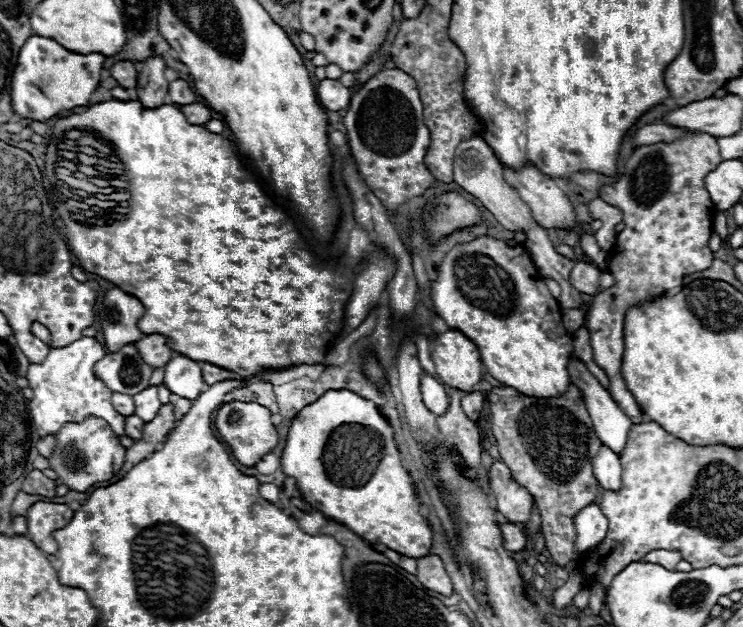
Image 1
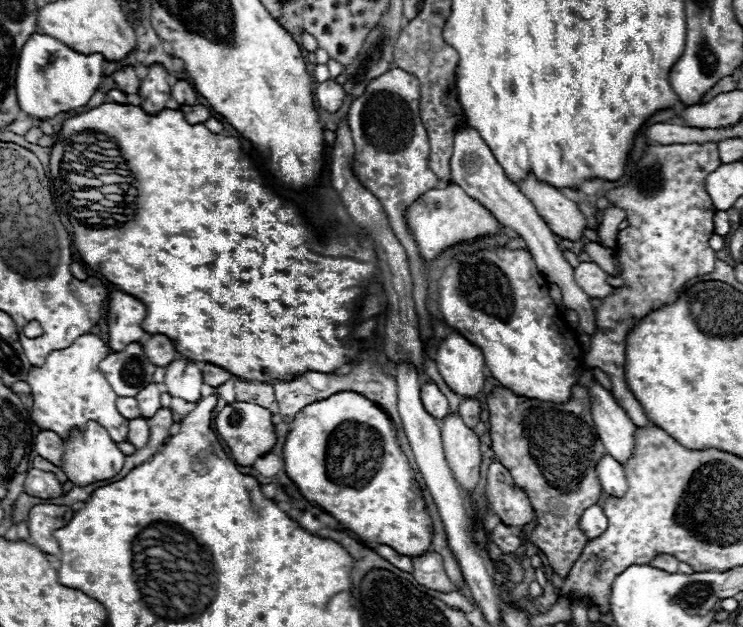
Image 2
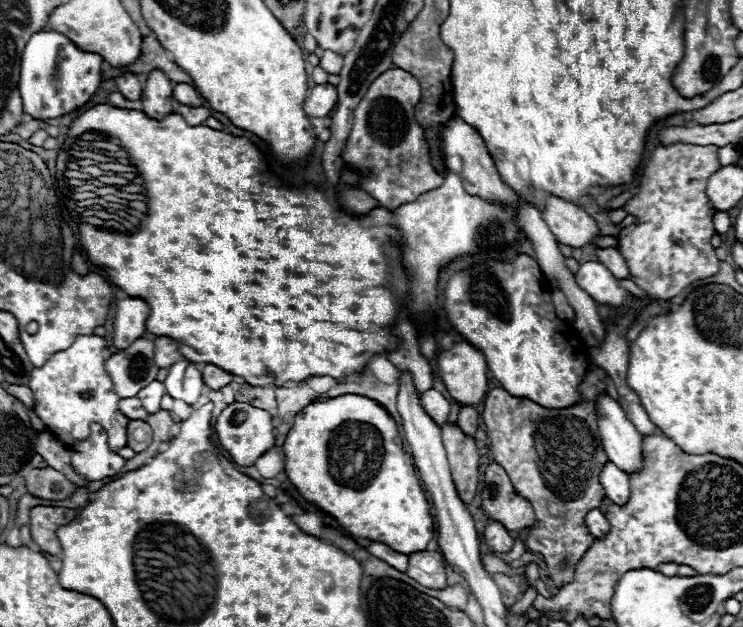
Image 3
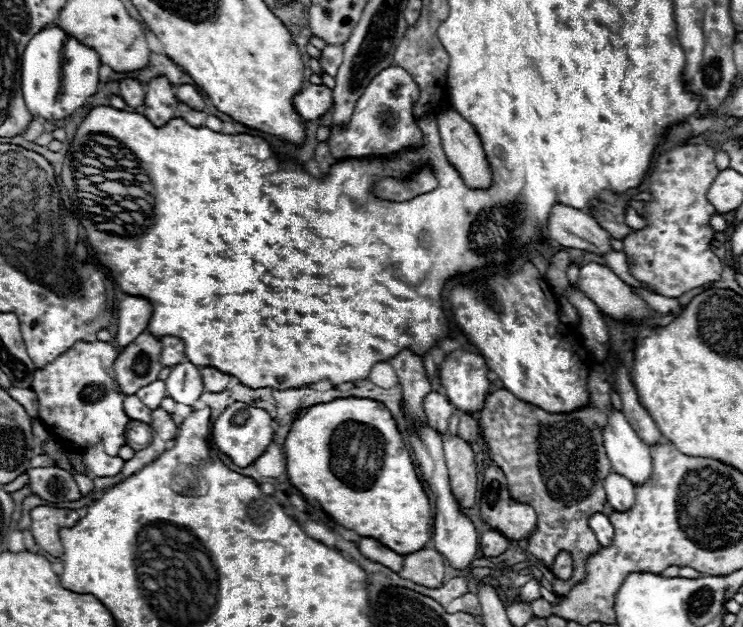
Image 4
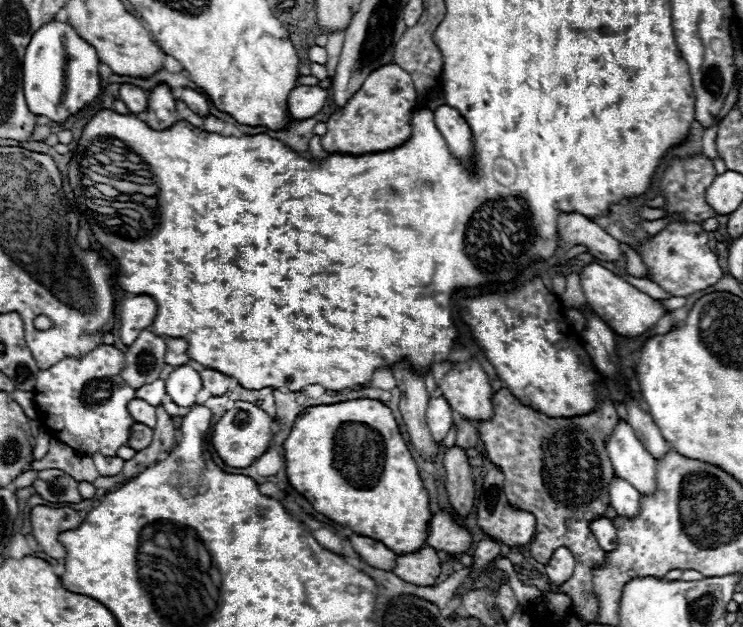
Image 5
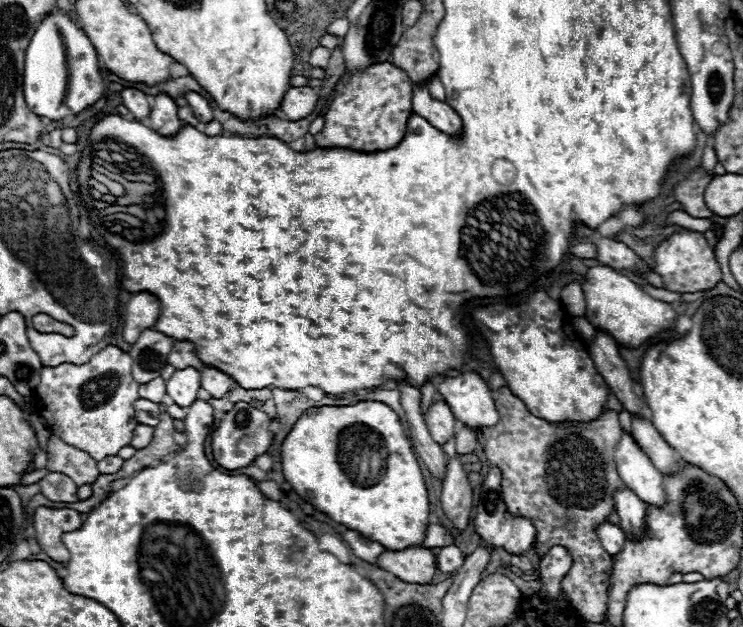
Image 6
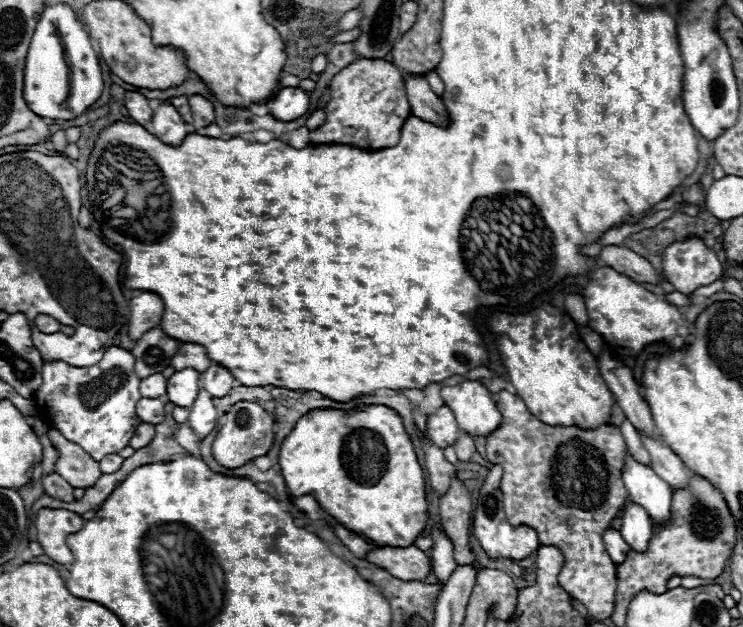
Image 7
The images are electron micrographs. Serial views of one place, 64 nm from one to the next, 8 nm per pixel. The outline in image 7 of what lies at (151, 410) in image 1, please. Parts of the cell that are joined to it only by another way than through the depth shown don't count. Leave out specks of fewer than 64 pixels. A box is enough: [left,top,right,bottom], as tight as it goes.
[140,374,166,398]

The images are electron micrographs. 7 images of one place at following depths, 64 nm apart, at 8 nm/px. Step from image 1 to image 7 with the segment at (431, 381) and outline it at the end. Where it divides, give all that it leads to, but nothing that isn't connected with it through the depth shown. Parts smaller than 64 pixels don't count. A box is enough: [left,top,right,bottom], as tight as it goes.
[428,406,460,448]

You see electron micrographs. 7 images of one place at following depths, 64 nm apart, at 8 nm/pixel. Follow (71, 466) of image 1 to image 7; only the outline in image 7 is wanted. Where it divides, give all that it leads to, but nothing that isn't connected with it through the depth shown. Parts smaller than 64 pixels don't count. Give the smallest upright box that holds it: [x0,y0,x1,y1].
[100,454,122,474]

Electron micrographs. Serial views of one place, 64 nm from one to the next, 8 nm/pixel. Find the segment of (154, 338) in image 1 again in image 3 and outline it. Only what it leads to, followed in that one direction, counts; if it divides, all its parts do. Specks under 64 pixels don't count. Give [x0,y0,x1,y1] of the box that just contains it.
[154,336,184,368]

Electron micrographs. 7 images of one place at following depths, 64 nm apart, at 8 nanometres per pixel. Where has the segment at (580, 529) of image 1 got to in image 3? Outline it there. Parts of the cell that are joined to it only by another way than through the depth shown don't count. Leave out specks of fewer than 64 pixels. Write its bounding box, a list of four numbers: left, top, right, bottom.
[586,508,610,540]

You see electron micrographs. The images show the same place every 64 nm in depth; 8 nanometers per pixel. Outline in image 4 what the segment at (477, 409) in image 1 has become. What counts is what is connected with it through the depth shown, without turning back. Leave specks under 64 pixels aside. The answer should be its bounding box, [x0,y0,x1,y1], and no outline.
[458,414,480,444]

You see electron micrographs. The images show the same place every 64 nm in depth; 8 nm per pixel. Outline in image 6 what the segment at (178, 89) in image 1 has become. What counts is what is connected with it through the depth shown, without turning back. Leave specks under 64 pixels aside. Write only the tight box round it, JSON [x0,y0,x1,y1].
[184,92,214,122]

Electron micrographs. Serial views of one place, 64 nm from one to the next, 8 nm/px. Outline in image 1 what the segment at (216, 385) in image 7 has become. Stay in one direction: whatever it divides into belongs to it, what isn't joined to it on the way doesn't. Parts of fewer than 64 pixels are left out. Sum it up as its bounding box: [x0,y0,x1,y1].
[202,362,232,386]

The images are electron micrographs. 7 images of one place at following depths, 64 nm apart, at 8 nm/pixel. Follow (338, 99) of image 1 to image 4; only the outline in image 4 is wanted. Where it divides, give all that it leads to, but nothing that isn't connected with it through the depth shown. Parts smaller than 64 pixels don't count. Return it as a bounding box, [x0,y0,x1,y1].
[294,84,332,120]

